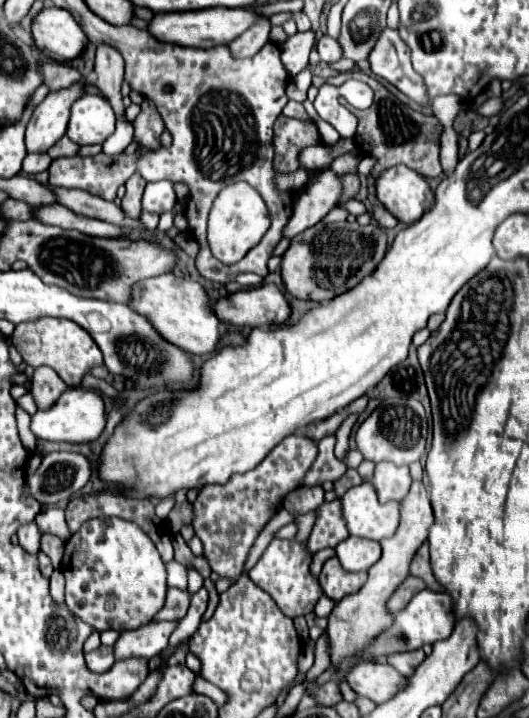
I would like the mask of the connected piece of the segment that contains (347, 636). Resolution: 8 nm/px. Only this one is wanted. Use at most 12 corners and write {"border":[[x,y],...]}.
{"border":[[414,481],[402,519],[358,593],[328,617],[330,667],[346,677],[392,627],[386,603],[434,523]]}

